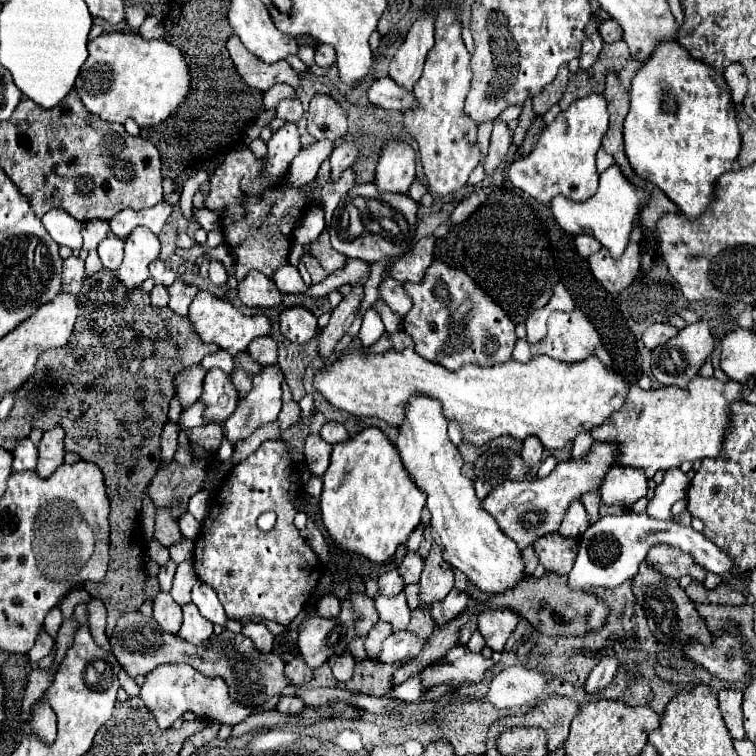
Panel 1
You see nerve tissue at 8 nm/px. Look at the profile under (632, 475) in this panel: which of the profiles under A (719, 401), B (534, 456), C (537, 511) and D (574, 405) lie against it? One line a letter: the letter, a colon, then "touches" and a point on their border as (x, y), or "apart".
A: touches (634, 467)
B: apart
C: touches (604, 477)
D: apart

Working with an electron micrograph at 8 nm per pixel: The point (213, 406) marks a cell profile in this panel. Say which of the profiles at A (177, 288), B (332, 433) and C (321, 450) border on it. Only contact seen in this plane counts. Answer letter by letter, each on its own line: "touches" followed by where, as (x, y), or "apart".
A: apart
B: apart
C: apart

